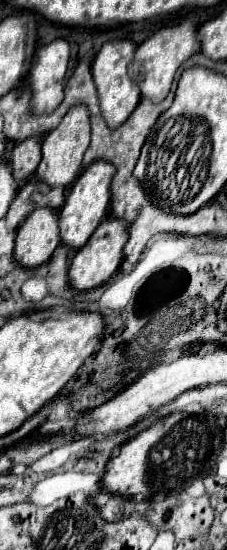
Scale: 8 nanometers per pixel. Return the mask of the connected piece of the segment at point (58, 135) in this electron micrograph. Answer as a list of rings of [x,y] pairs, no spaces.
[[[85,105],[71,107],[63,117],[63,121],[59,123],[59,127],[43,139],[43,159],[37,167],[37,177],[49,187],[63,187],[63,189],[71,187],[71,183],[77,179],[81,171],[83,155],[89,147],[89,135],[91,135],[91,127],[89,127],[87,107]]]

